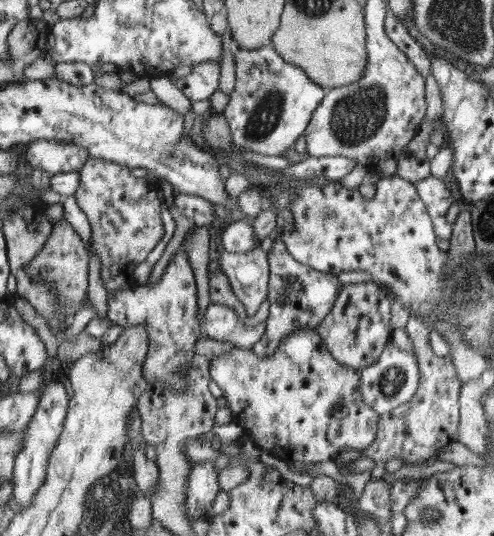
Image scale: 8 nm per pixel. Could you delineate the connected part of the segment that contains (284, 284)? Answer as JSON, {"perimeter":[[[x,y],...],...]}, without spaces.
{"perimeter":[[[276,235],[267,257],[270,265],[267,330],[252,348],[253,352],[262,358],[272,356],[280,343],[293,335],[293,332],[307,329],[315,331],[321,320],[328,316],[329,310],[336,306],[338,294],[343,288],[335,272],[321,272],[307,264],[301,264],[289,253],[285,242]]]}

